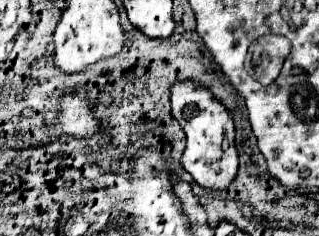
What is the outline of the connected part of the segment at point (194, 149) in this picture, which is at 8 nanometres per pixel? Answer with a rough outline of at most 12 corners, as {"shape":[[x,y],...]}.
{"shape":[[202,84],[170,90],[184,170],[222,190],[238,170],[230,110]]}

